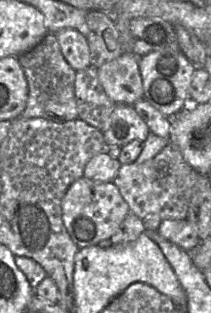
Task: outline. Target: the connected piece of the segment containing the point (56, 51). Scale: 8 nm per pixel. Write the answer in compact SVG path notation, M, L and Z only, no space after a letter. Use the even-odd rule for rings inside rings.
M48 33L35 48L17 58L29 89L27 105L21 117L45 118L54 122L67 122L79 118L75 99L76 71L63 57L55 34Z

